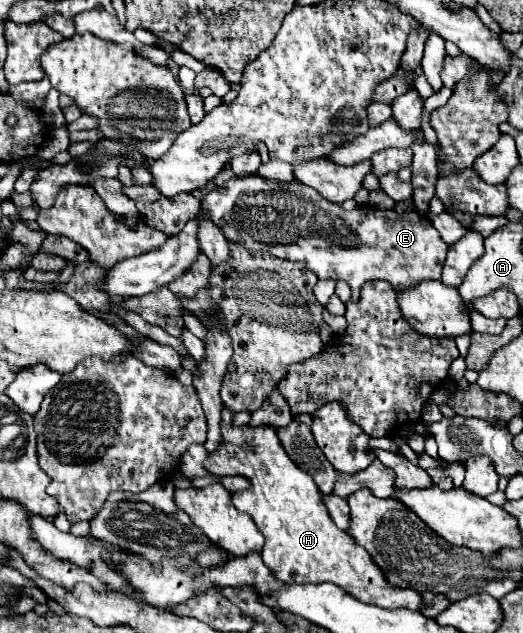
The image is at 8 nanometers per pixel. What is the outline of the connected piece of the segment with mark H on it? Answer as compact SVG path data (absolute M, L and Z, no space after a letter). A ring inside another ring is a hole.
M222 409L222 443L216 453L210 453L204 461L204 469L210 475L240 475L250 481L250 489L234 491L232 505L252 517L260 533L266 537L262 549L262 561L284 583L324 583L332 581L346 593L362 603L370 603L382 609L422 609L422 597L410 589L398 589L384 581L384 573L372 565L366 549L352 545L346 531L338 529L328 509L322 503L322 495L316 489L314 479L296 467L286 455L276 437L272 425L234 425L234 411Z

